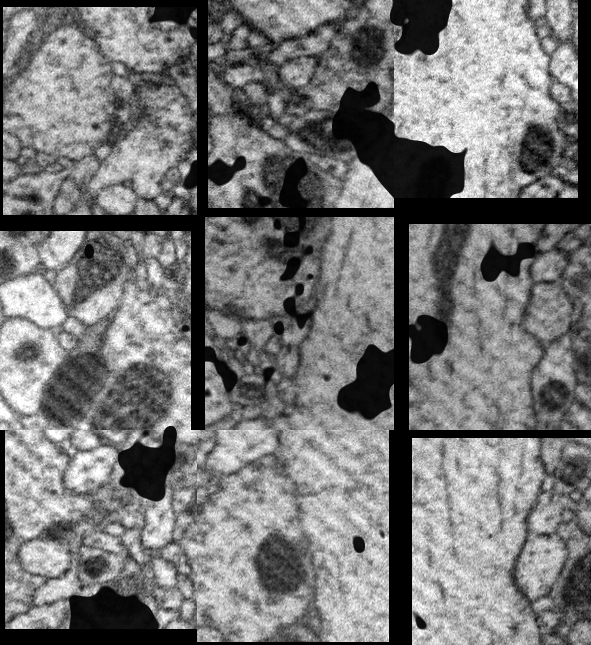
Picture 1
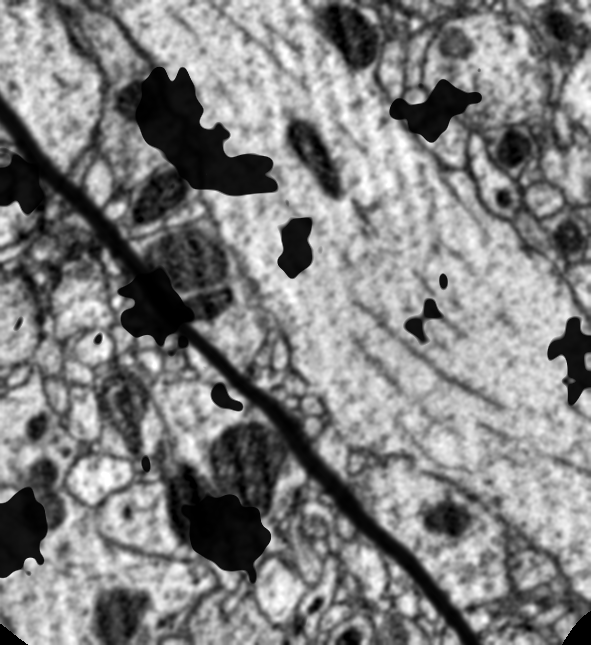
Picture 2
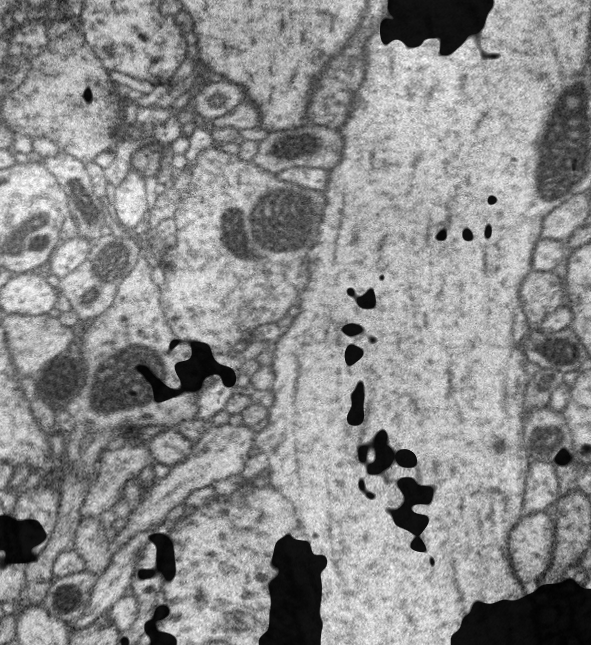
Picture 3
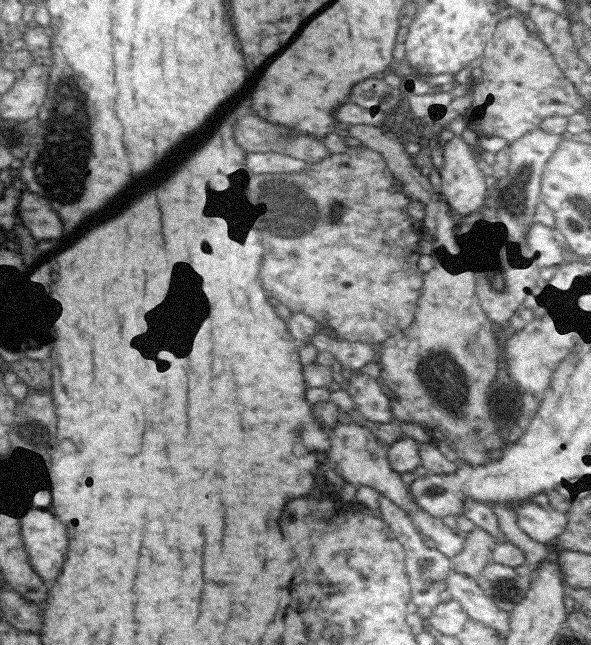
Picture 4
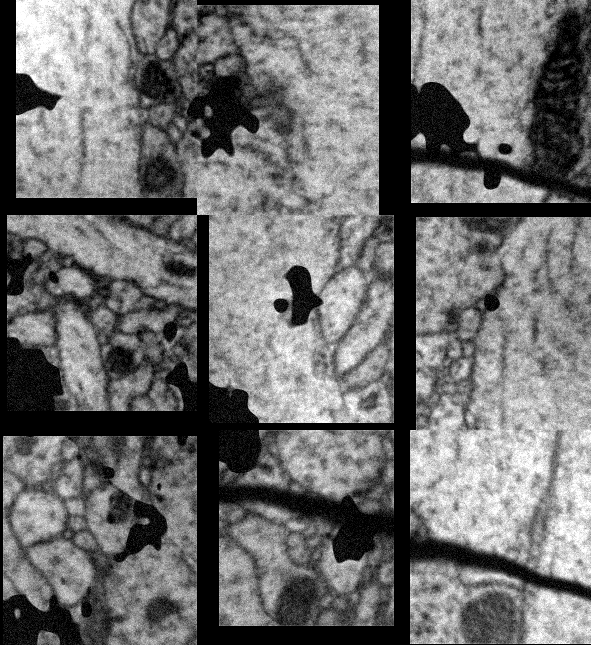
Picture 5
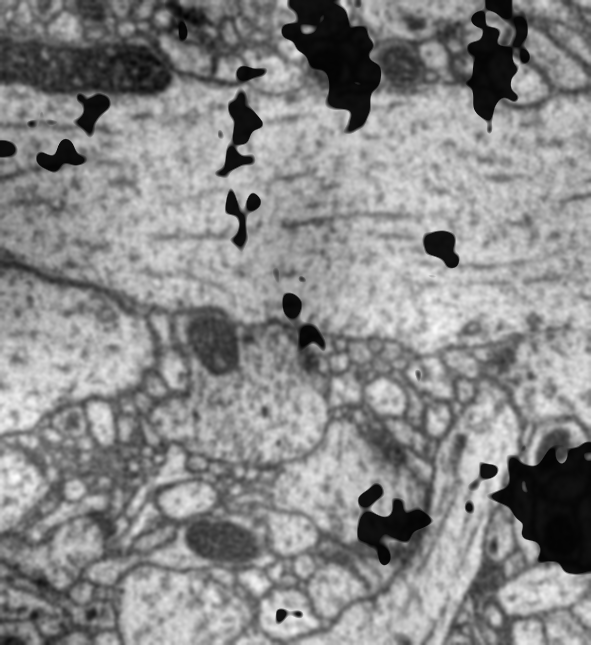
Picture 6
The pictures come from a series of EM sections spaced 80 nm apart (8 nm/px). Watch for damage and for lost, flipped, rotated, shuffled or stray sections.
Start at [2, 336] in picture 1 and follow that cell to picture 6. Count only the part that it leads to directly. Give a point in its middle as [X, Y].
[331, 587]

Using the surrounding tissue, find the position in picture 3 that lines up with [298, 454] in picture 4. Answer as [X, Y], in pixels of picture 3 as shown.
[276, 454]

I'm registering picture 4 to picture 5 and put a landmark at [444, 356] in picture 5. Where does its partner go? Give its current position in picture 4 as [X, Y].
[342, 366]

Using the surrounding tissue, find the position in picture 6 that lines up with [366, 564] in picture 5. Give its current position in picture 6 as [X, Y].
[188, 480]

